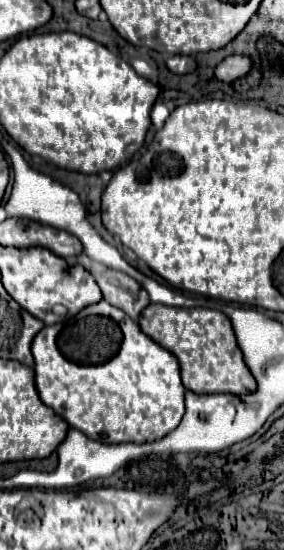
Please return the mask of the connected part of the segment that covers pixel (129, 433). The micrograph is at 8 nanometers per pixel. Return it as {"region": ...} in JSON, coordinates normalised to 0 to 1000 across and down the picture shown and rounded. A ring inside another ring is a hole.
{"region":[[[370,545],[320,553],[306,560],[292,560],[271,575],[243,578],[236,585],[208,585],[187,593],[158,593],[151,604],[137,604],[116,618],[109,629],[116,651],[123,651],[123,702],[137,713],[137,724],[151,727],[151,735],[165,735],[173,742],[187,742],[250,778],[285,782],[299,793],[349,800],[349,804],[539,804],[574,796],[581,789],[595,789],[602,782],[616,782],[651,753],[651,702],[637,698],[637,680],[630,680],[630,658],[616,655],[616,647],[602,647],[602,640],[588,640],[581,633],[567,633],[560,625],[546,625],[525,611],[511,611],[496,604],[496,596],[419,560],[377,553]]]}

